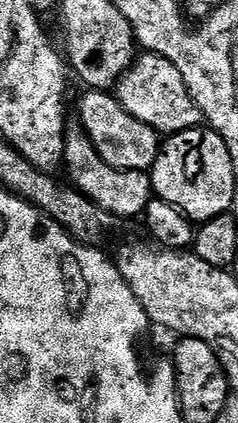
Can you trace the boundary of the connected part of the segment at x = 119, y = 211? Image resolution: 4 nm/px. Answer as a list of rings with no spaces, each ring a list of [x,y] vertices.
[[[69,130],[64,140],[64,157],[76,174],[75,186],[83,191],[92,202],[106,209],[121,220],[143,216],[154,198],[152,180],[142,171],[119,171],[117,167],[106,165],[97,157],[96,147],[83,130]]]

